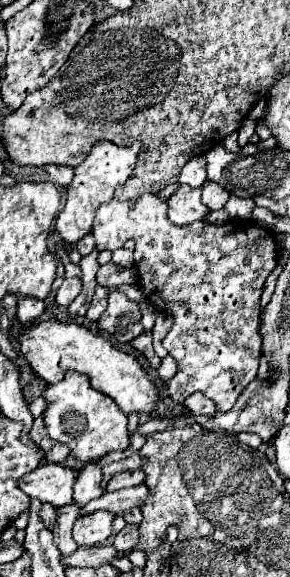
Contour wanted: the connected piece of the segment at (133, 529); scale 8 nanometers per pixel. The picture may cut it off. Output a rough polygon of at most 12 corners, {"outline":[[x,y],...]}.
{"outline":[[126,525],[114,537],[114,549],[132,551],[138,543],[138,525]]}

